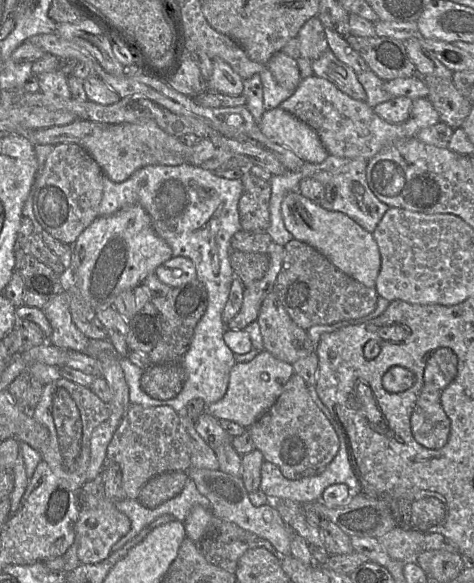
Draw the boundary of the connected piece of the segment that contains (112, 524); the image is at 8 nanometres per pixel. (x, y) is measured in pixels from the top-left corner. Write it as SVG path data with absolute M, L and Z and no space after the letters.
M107 498L94 509L81 509L76 522L80 562L97 564L108 558L113 545L130 528L130 519Z

